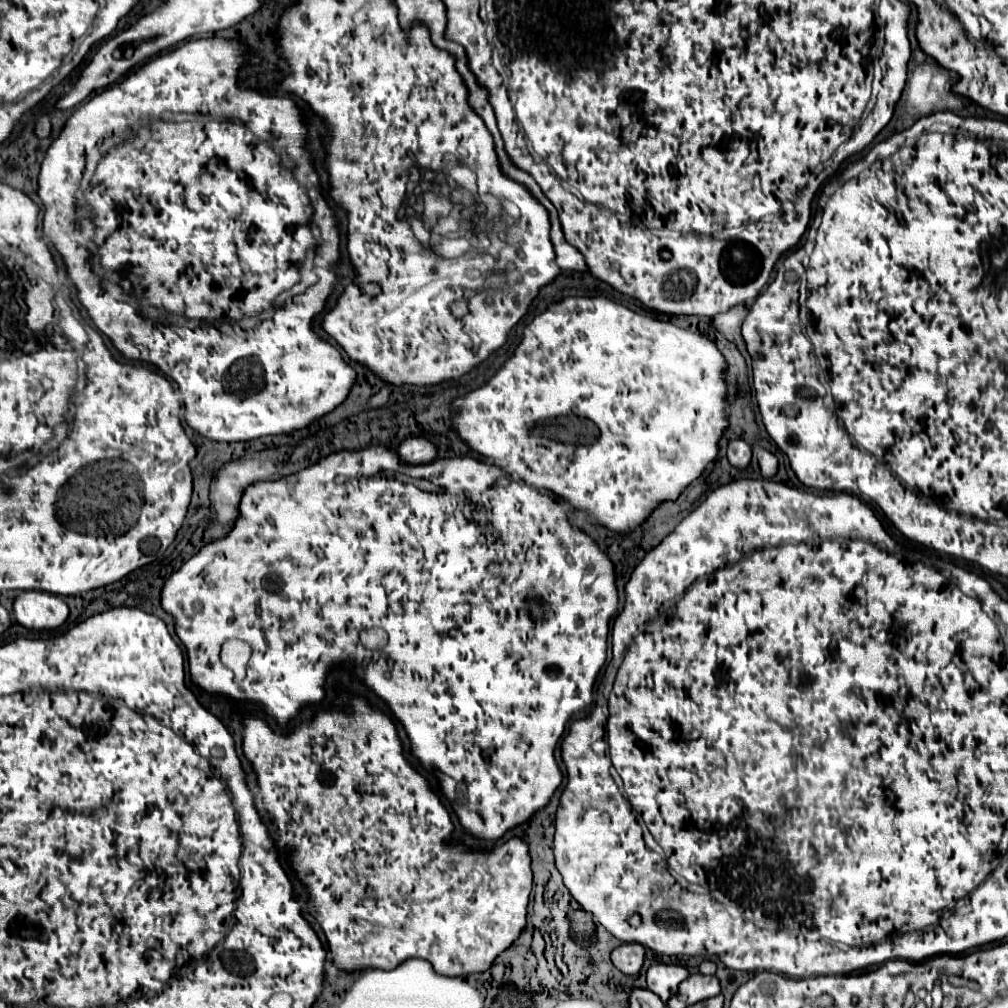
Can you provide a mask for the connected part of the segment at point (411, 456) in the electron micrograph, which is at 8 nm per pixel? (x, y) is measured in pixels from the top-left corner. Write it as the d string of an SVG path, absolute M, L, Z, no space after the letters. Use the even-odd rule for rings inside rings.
M409 437L401 443L399 455L405 463L429 463L437 457L439 447L425 437Z

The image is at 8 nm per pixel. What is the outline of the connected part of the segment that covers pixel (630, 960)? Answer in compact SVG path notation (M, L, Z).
M621 943L611 953L613 965L625 975L639 973L639 969L643 967L643 959L645 959L645 949L639 943Z

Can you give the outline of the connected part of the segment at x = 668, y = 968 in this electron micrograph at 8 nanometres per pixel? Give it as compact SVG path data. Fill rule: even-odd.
M655 963L647 969L647 987L657 993L663 1001L677 993L677 985L689 977L689 971L681 965Z

